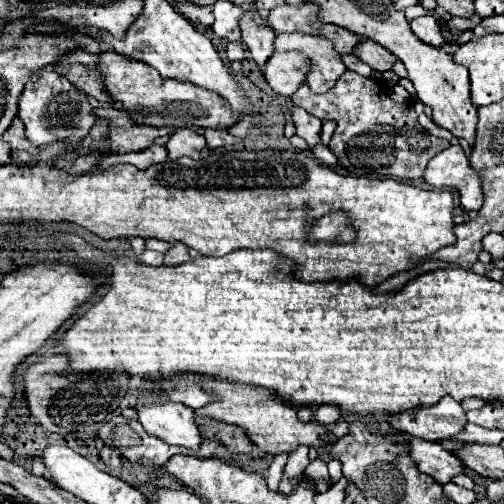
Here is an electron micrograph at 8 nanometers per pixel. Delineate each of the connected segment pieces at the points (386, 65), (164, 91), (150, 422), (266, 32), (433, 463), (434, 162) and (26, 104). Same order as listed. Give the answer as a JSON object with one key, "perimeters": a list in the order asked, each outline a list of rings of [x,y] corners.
{"perimeters":[[[[367,39],[357,45],[355,55],[357,55],[363,63],[371,65],[375,71],[391,71],[393,65],[397,63],[395,55],[387,53],[385,47],[377,45],[375,41],[367,41]]],[[[103,53],[99,55],[99,71],[103,75],[105,87],[115,101],[115,107],[127,109],[131,119],[143,125],[153,127],[203,127],[203,129],[229,129],[239,119],[223,99],[211,95],[211,91],[203,91],[203,87],[195,87],[193,83],[183,83],[175,79],[161,79],[161,75],[139,63],[137,59],[123,59],[123,55]]],[[[155,403],[137,409],[139,423],[145,427],[147,433],[159,435],[159,439],[171,445],[183,445],[191,451],[199,453],[201,443],[205,437],[201,435],[195,423],[195,411],[181,405],[181,403]]],[[[245,13],[245,17],[239,21],[239,25],[241,25],[241,33],[243,33],[243,43],[251,51],[253,61],[263,69],[263,63],[267,63],[267,59],[275,51],[275,47],[273,47],[273,41],[275,41],[273,29],[257,25],[253,21],[251,13]]],[[[411,437],[409,447],[411,447],[411,457],[419,465],[419,471],[431,475],[441,485],[449,483],[455,475],[467,473],[463,463],[459,463],[459,459],[453,453],[445,451],[441,443],[431,443],[419,437]]],[[[451,145],[435,155],[423,173],[425,183],[437,189],[455,189],[463,211],[479,211],[483,203],[483,189],[479,173],[469,165],[461,145]]],[[[45,69],[37,83],[29,83],[19,99],[19,119],[25,125],[25,135],[35,145],[65,143],[65,149],[73,149],[83,139],[89,137],[91,127],[95,125],[93,107],[87,101],[87,95],[81,97],[81,91],[75,85],[67,83],[63,75],[57,75],[53,69]]]]}

